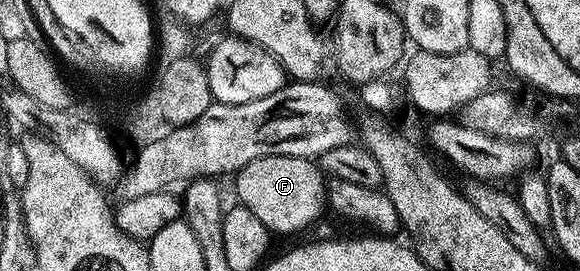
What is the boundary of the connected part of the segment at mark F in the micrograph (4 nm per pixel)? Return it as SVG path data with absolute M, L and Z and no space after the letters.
M268 155L251 161L236 172L240 206L251 209L270 232L293 235L305 231L327 211L327 179L313 159Z

